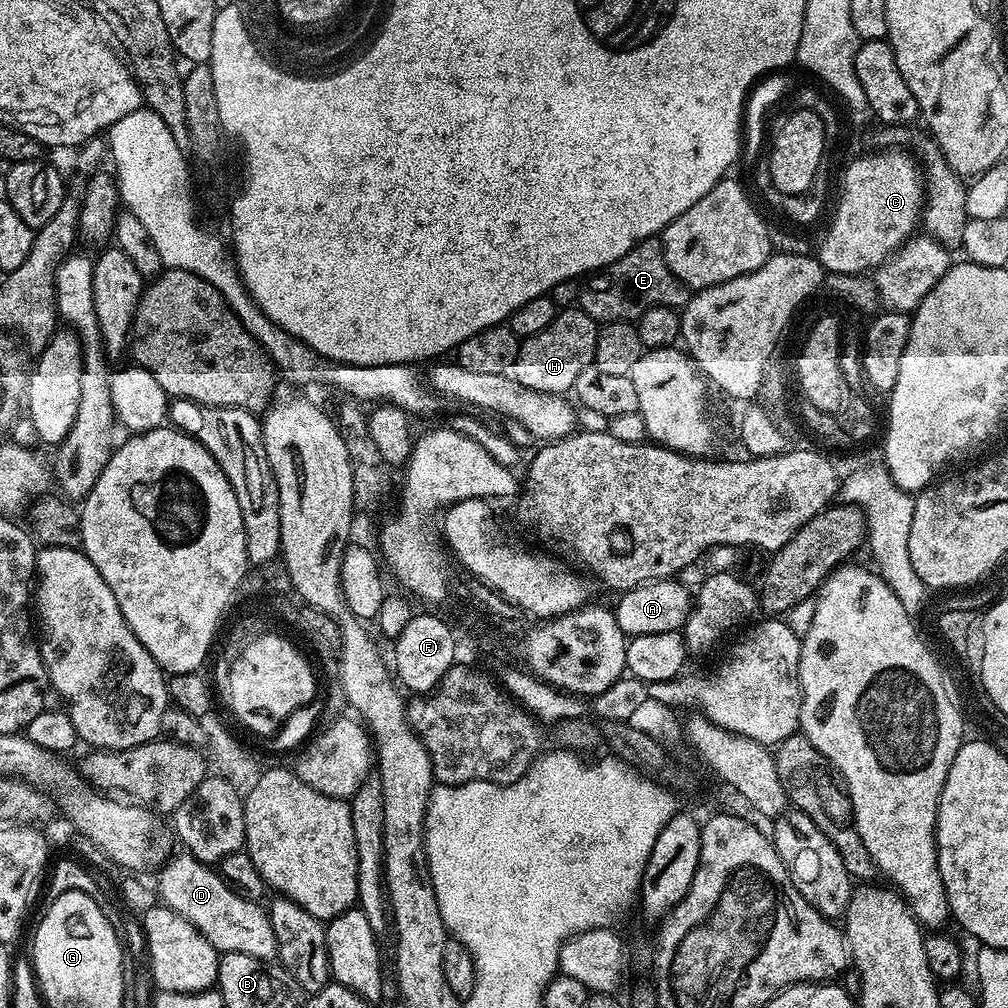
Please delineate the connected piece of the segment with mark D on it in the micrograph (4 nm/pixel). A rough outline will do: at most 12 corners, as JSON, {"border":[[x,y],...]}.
{"border":[[179,854],[158,896],[217,952],[277,959],[267,907]]}

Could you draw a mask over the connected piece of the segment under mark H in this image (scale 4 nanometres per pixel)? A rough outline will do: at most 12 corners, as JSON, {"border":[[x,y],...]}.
{"border":[[579,306],[520,341],[523,388],[568,394],[594,363],[597,321]]}

